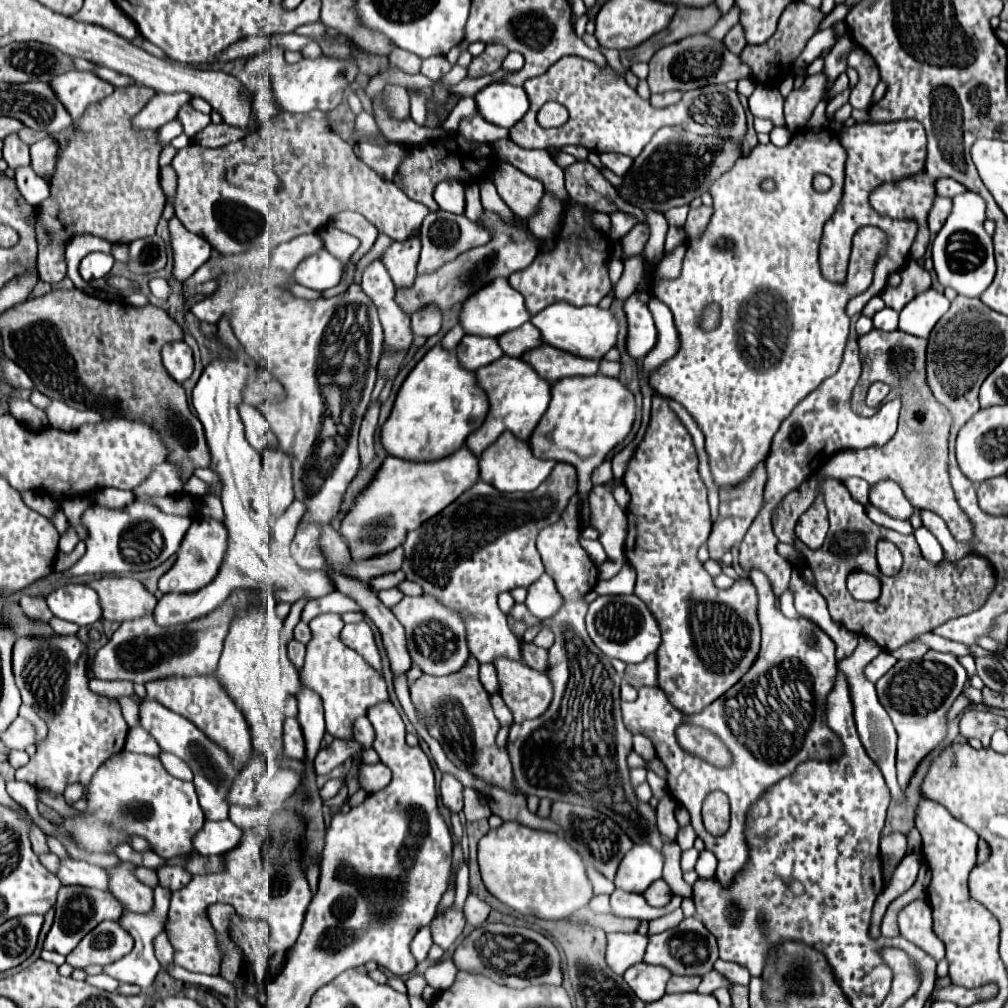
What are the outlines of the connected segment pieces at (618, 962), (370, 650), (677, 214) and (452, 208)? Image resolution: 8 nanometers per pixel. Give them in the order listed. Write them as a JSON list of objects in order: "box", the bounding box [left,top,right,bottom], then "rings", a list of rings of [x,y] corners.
[{"box":[605,933,647,975],"rings":[[[609,933],[605,961],[617,975],[623,975],[625,969],[643,961],[645,947],[647,937],[639,933]]]},{"box":[339,621,381,671],"rings":[[[367,621],[345,625],[341,629],[339,637],[347,647],[351,647],[359,655],[363,655],[367,659],[367,663],[371,663],[371,667],[377,667],[377,671],[381,671],[381,657],[379,657],[375,639],[373,639],[373,631]]]},{"box":[665,207,687,227],"rings":[[[677,207],[677,209],[671,209],[665,213],[669,225],[679,225],[683,227],[685,225],[685,219],[687,219],[687,207]]]},{"box":[433,179,465,215],"rings":[[[445,179],[441,181],[435,191],[433,199],[439,205],[439,209],[461,215],[465,209],[465,195],[463,195],[463,183],[457,179]]]}]

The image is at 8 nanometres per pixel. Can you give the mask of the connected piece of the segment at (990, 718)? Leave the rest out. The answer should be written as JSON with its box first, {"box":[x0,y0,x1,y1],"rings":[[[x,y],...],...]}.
{"box":[959,709,999,747],"rings":[[[971,709],[965,711],[959,723],[959,733],[965,739],[979,739],[983,747],[989,747],[991,735],[999,729],[999,715],[983,709]]]}

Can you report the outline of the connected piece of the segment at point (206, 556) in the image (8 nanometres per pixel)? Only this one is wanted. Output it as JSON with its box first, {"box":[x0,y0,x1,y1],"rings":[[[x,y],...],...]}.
{"box":[159,517,227,593],"rings":[[[207,517],[193,519],[193,523],[191,523],[189,531],[185,533],[181,547],[177,551],[177,561],[159,579],[159,589],[163,593],[171,593],[171,591],[189,593],[189,591],[197,591],[199,587],[205,587],[217,575],[219,565],[221,565],[223,555],[225,555],[225,549],[227,549],[227,529],[221,521],[207,519]]]}

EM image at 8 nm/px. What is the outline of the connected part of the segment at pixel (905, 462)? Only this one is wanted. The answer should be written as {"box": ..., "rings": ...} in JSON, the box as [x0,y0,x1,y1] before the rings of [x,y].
{"box":[819,329,971,541],"rings":[[[879,329],[869,331],[867,335],[859,337],[859,349],[861,349],[861,361],[863,361],[863,373],[859,379],[859,385],[853,391],[853,411],[857,415],[871,417],[877,412],[877,408],[865,405],[865,395],[871,383],[883,381],[891,387],[899,387],[899,393],[889,393],[887,401],[893,397],[901,399],[901,415],[899,415],[899,427],[897,433],[891,437],[886,446],[871,446],[866,449],[846,449],[838,451],[827,459],[827,463],[819,469],[819,477],[831,477],[837,481],[845,481],[849,477],[865,479],[873,485],[877,479],[893,479],[901,485],[905,497],[909,503],[917,509],[929,509],[943,517],[947,523],[951,535],[957,541],[969,541],[971,539],[971,523],[967,515],[963,515],[961,507],[955,501],[953,487],[949,481],[949,431],[951,431],[951,413],[947,407],[943,407],[931,393],[927,385],[925,375],[925,349],[927,339],[893,331],[883,333]]]}

